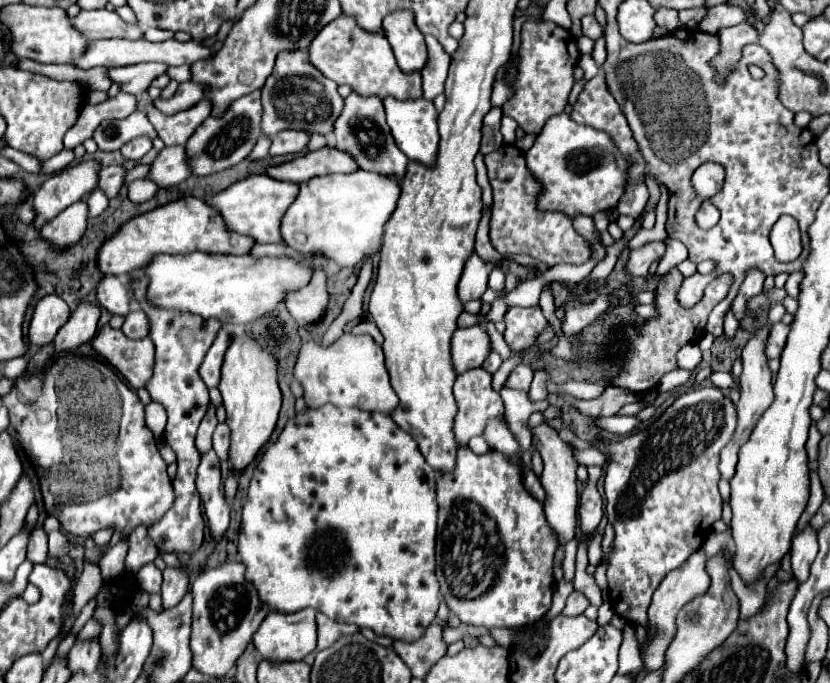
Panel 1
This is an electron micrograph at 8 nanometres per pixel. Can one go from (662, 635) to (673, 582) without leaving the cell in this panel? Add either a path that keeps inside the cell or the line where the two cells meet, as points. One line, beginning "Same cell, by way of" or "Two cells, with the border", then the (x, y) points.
Same cell, by way of (663, 591)

